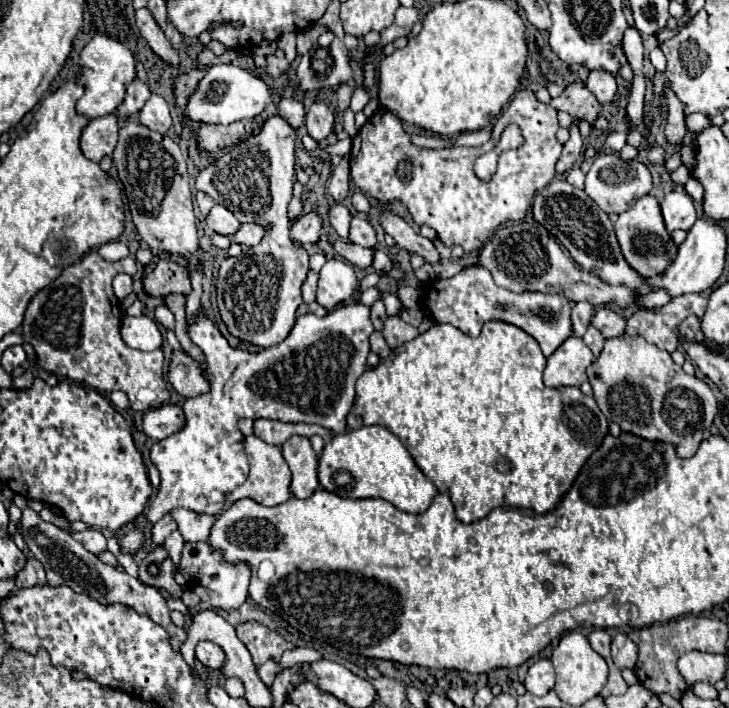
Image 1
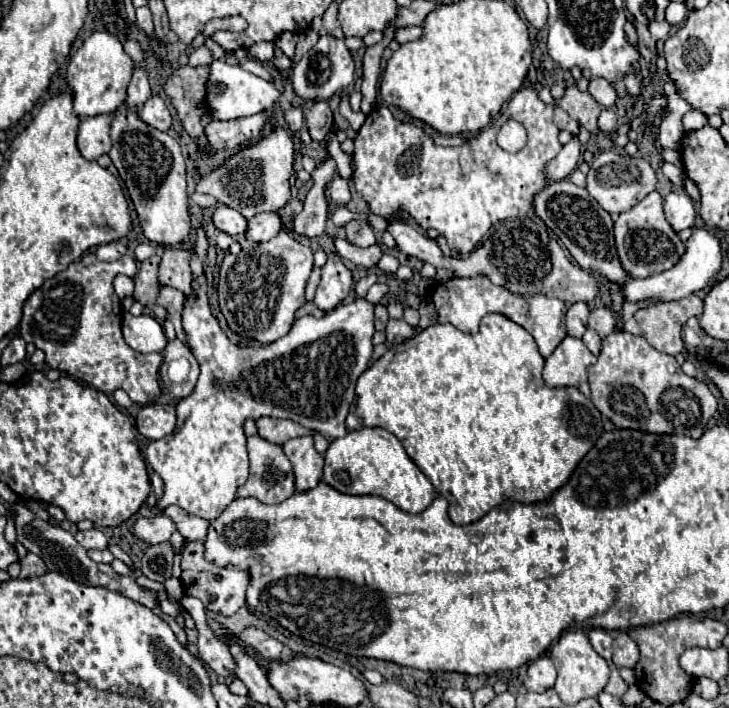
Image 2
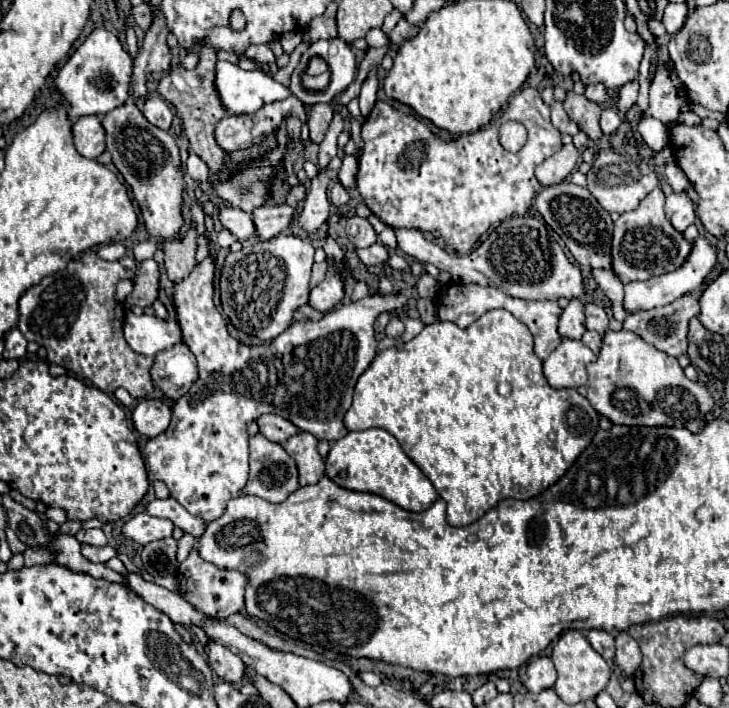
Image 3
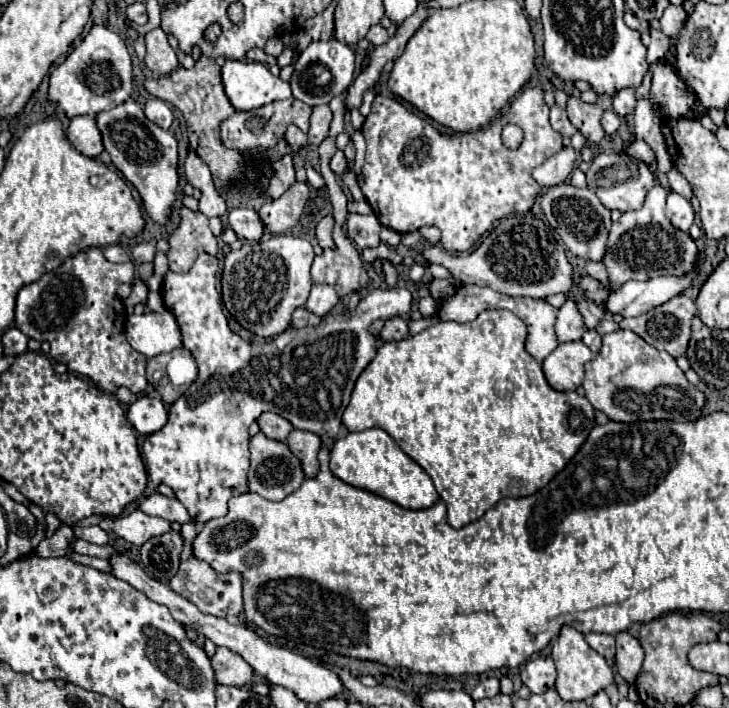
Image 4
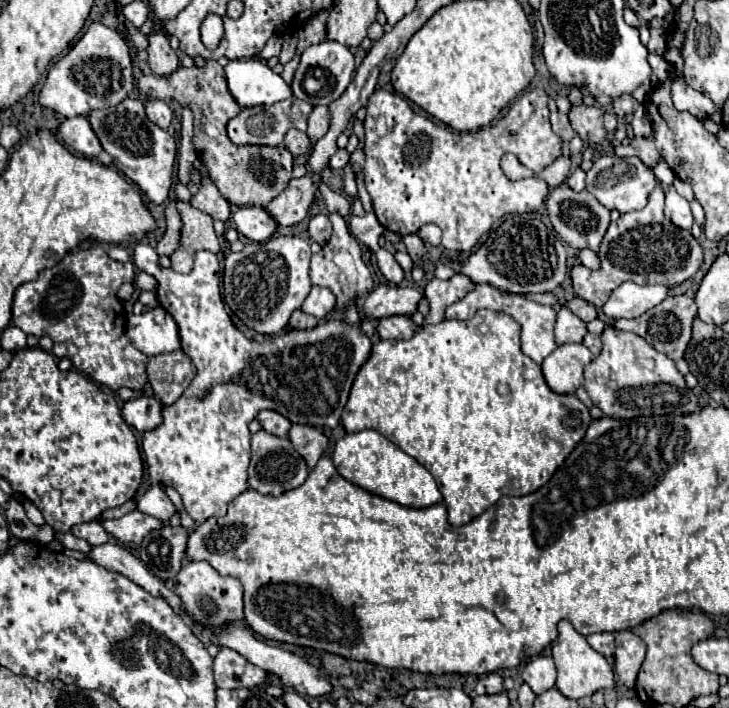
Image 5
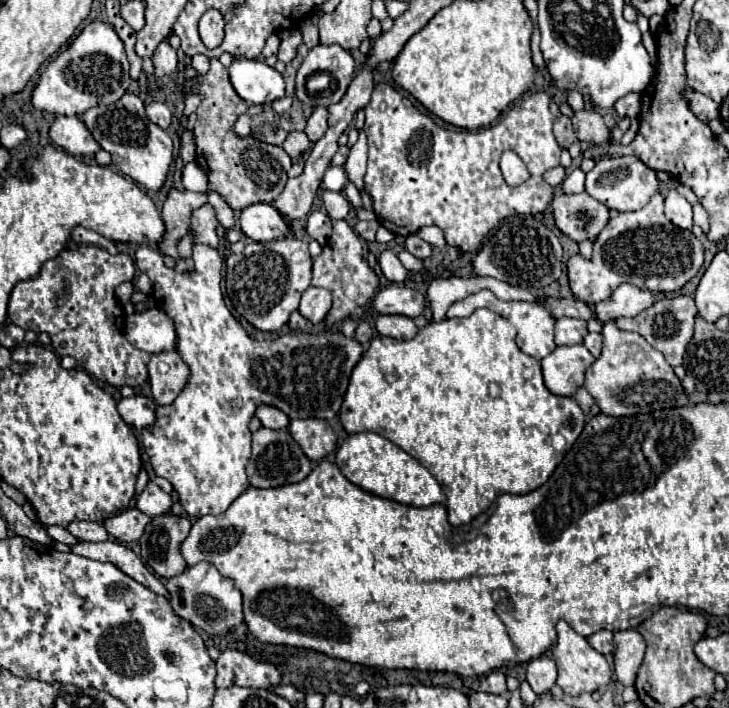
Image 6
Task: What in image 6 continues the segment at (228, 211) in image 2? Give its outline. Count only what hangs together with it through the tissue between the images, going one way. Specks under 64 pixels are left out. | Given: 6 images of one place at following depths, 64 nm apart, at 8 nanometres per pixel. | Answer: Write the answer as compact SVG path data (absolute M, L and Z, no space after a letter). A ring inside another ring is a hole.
M252 204L240 212L240 228L242 232L256 240L268 242L278 240L290 232L290 224L272 204Z

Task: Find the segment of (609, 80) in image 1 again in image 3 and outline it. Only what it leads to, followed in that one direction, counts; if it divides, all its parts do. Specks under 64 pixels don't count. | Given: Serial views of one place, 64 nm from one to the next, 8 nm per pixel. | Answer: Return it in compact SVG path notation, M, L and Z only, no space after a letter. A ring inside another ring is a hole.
M590 84L590 86L586 86L584 96L586 96L588 100L592 100L592 102L600 104L600 102L608 100L608 90L606 90L602 84Z

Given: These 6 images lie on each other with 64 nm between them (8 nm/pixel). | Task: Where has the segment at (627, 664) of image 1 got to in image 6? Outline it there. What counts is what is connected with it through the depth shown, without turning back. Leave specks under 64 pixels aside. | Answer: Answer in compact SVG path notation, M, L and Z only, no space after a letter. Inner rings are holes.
M618 630L614 632L614 672L620 684L634 686L636 672L644 658L644 638L638 630Z

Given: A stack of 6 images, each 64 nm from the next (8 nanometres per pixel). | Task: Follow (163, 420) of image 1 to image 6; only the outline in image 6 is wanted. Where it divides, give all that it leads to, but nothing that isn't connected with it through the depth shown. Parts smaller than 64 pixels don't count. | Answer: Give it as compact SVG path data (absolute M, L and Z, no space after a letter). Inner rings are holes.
M146 396L120 398L118 400L118 412L128 426L132 426L132 428L136 426L138 430L142 430L144 426L154 424L156 404L152 398L146 398Z

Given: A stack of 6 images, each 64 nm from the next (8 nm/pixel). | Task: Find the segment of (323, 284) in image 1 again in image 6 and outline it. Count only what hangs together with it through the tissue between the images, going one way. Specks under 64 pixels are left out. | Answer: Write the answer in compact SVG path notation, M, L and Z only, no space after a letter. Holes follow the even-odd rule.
M312 212L306 230L312 240L318 240L324 246L328 242L328 236L332 234L332 220L324 212ZM308 288L302 294L298 312L312 324L320 324L332 306L332 296L324 288Z

